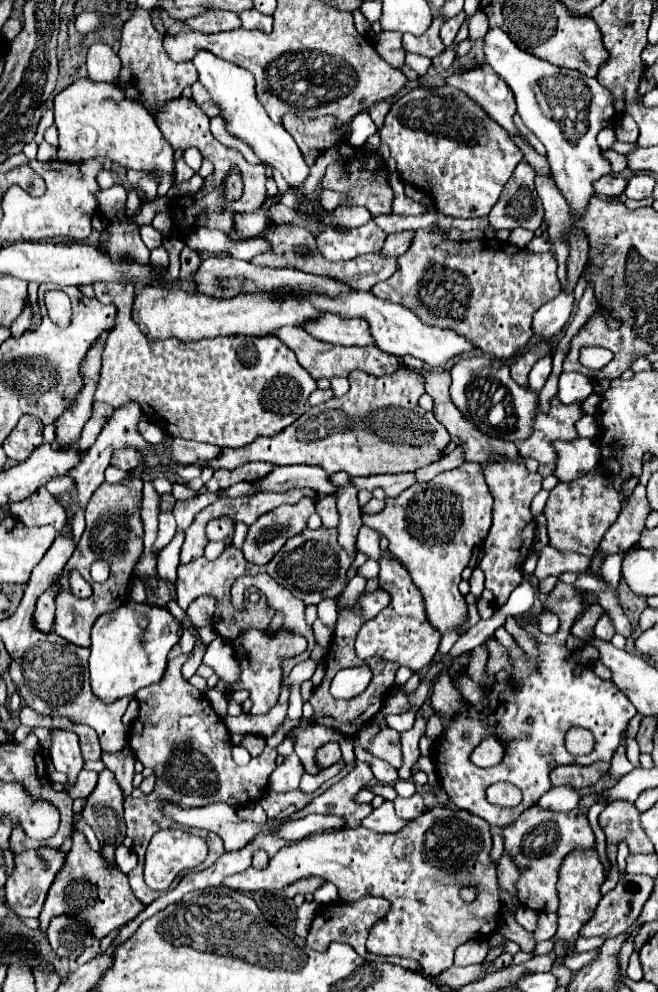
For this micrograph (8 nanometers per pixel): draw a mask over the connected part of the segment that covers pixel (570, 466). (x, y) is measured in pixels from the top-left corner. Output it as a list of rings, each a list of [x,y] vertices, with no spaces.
[[[595,439],[559,443],[555,449],[559,449],[559,461],[555,469],[559,481],[573,481],[577,477],[583,477],[585,473],[593,471],[601,459]]]

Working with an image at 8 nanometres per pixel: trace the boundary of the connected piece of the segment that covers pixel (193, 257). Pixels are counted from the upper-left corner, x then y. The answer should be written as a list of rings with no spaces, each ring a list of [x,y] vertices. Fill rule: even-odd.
[[[187,245],[183,247],[183,251],[181,251],[181,255],[179,255],[179,259],[181,259],[181,273],[179,273],[179,279],[181,281],[191,281],[191,273],[199,267],[199,263],[201,263],[201,259],[199,259],[199,253],[197,251],[191,251]]]

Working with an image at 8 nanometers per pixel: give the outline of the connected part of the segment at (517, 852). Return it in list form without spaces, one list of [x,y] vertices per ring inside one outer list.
[[[537,805],[529,807],[521,813],[517,821],[503,829],[505,851],[513,857],[517,867],[521,869],[521,879],[517,881],[519,901],[525,907],[535,911],[557,911],[559,895],[557,895],[557,871],[563,857],[573,849],[589,849],[595,847],[595,835],[587,821],[587,811],[579,815],[577,809],[567,813],[551,813],[539,809]]]

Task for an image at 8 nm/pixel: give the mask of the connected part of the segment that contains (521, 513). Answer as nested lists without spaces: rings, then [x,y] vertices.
[[[485,463],[483,465],[485,481],[495,497],[493,505],[493,525],[489,529],[489,535],[483,543],[483,559],[479,567],[485,573],[485,589],[493,591],[495,603],[503,605],[509,597],[509,593],[521,583],[521,561],[523,561],[523,549],[525,557],[533,549],[533,531],[535,531],[535,519],[529,511],[529,505],[533,497],[541,491],[543,477],[539,473],[527,471],[523,463]]]

